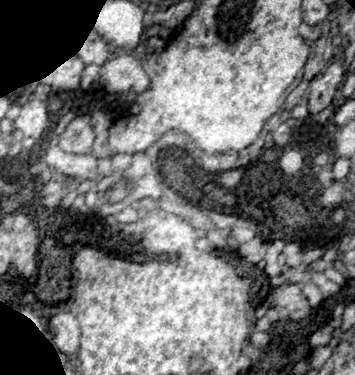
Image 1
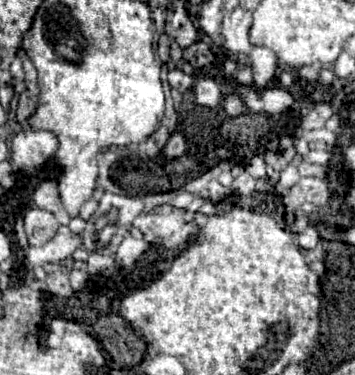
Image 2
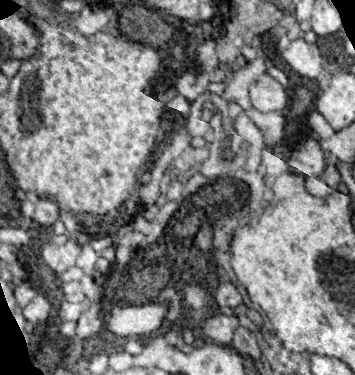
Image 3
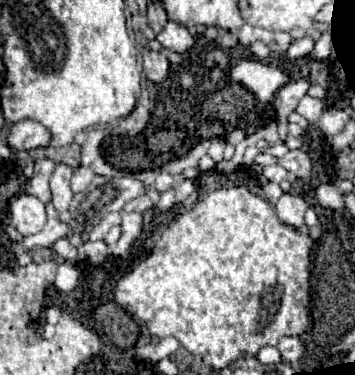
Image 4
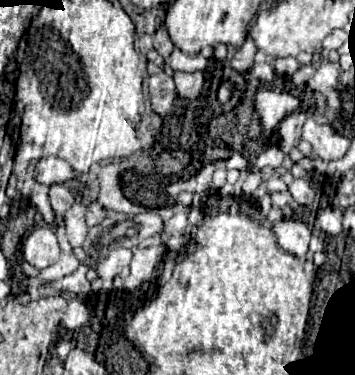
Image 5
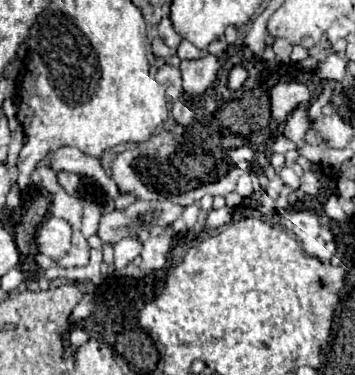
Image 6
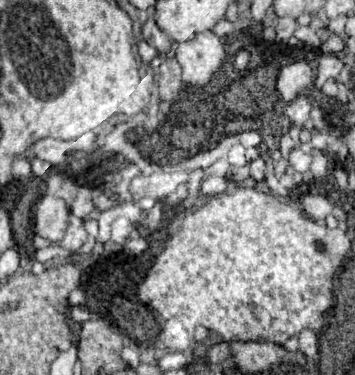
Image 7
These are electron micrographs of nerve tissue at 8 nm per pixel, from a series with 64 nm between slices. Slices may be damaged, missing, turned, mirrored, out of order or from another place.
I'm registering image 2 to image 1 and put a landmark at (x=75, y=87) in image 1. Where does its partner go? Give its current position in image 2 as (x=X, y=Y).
(x=1, y=192)

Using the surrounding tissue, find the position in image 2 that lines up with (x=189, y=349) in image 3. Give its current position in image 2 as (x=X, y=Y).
(x=237, y=51)

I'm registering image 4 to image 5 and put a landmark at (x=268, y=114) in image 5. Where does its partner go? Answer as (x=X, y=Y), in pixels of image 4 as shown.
(x=263, y=88)

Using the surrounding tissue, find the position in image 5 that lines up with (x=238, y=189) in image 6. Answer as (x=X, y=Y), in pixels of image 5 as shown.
(x=215, y=184)

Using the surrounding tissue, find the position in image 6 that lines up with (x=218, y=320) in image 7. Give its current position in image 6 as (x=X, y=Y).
(x=217, y=350)

